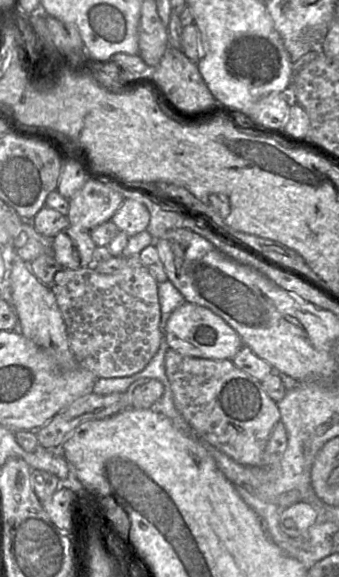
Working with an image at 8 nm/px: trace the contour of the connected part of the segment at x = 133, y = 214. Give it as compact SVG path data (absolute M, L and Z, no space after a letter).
M127 198L114 213L111 221L128 237L146 230L150 221L148 209L139 201Z

